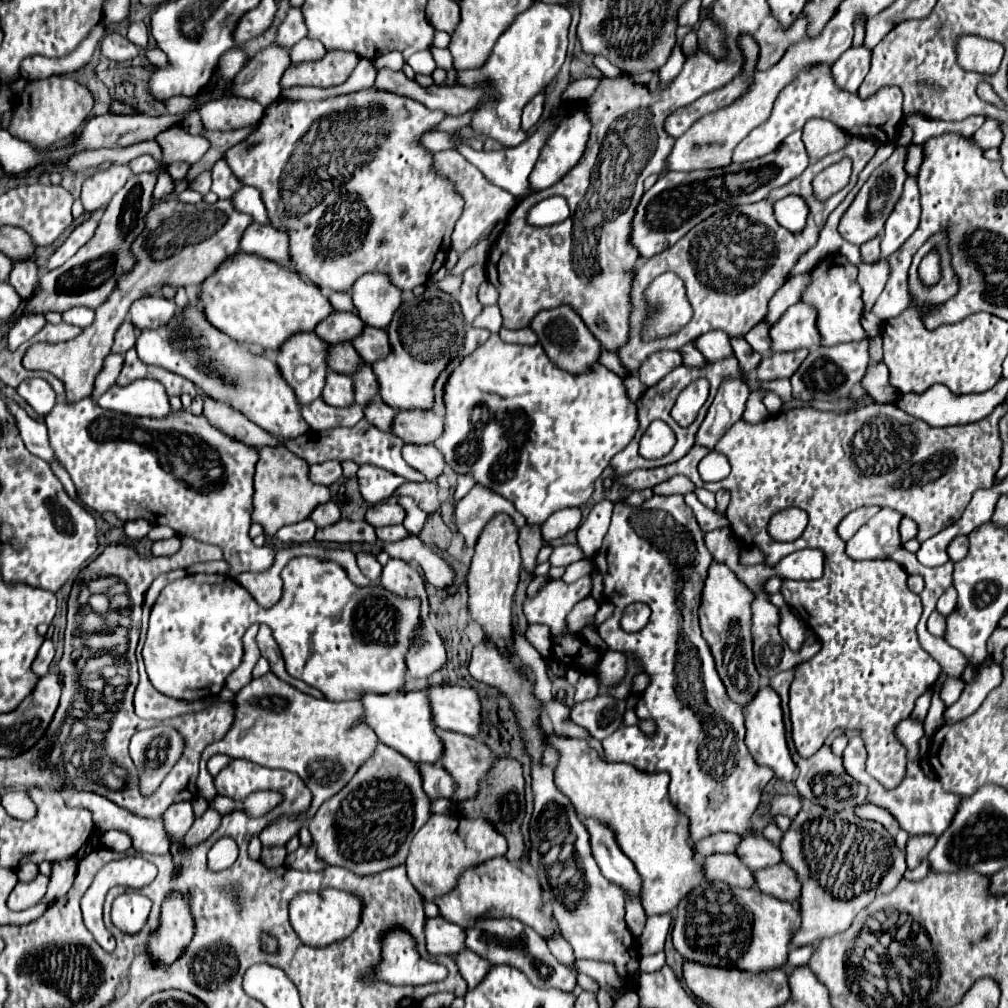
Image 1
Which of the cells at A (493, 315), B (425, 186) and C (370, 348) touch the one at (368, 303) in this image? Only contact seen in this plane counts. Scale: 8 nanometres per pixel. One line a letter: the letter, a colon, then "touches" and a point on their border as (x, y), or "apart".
A: apart
B: touches (378, 273)
C: touches (375, 326)

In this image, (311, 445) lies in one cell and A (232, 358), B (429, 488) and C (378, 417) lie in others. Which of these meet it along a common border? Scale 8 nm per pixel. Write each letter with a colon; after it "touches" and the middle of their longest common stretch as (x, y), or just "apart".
A: touches (297, 437)
B: touches (415, 482)
C: touches (375, 425)

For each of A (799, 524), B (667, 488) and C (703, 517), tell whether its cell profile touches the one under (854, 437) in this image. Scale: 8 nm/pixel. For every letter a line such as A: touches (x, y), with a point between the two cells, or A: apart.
A: touches (782, 510)
B: touches (673, 476)
C: touches (728, 519)

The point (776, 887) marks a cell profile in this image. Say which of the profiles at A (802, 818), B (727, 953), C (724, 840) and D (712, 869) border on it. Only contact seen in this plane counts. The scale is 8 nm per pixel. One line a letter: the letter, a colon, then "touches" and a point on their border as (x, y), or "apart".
A: touches (794, 877)
B: touches (774, 896)
C: apart
D: touches (753, 878)

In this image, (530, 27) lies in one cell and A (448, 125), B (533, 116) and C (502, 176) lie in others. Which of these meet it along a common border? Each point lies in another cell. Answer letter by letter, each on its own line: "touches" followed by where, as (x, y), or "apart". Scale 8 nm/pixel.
A: touches (473, 115)
B: touches (524, 106)
C: touches (517, 145)

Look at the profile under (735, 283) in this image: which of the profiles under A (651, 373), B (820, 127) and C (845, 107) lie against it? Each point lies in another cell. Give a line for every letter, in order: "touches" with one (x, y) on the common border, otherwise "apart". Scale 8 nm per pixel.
A: touches (655, 352)
B: touches (832, 152)
C: touches (866, 136)

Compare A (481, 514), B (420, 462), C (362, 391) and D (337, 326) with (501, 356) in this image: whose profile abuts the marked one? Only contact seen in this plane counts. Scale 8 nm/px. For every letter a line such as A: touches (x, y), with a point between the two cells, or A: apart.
A: touches (505, 498)
B: touches (439, 452)
C: apart
D: apart

